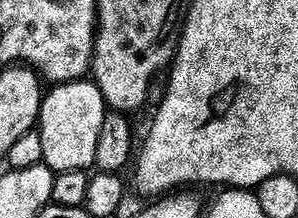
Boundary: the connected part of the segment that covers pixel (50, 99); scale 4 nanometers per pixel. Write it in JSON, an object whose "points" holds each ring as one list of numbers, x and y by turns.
{"points":[[71,82,51,87,42,101,40,117,46,167,53,168,55,173,89,169,97,158,97,144,107,111,102,91,93,82]]}

